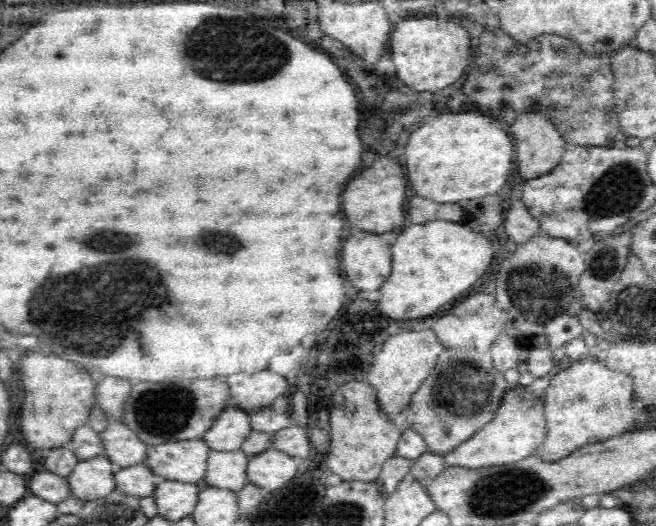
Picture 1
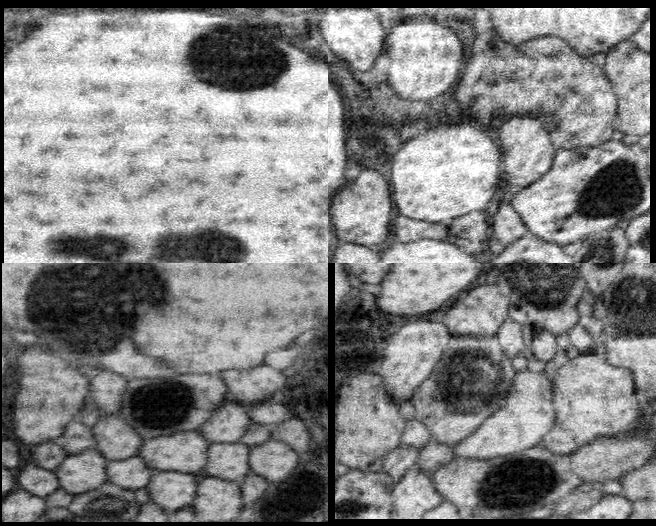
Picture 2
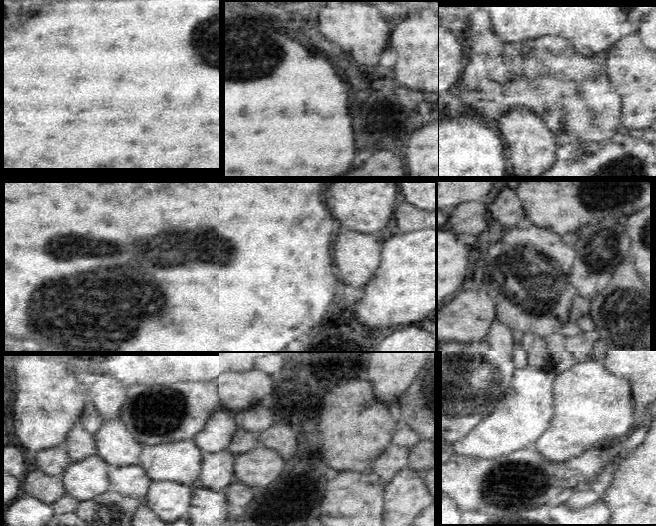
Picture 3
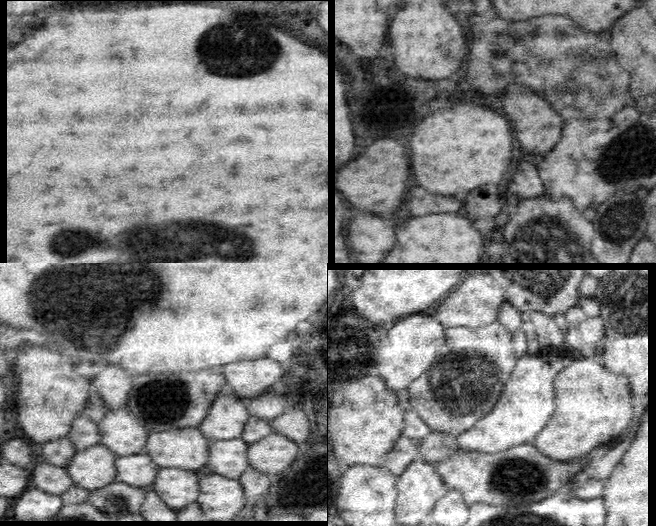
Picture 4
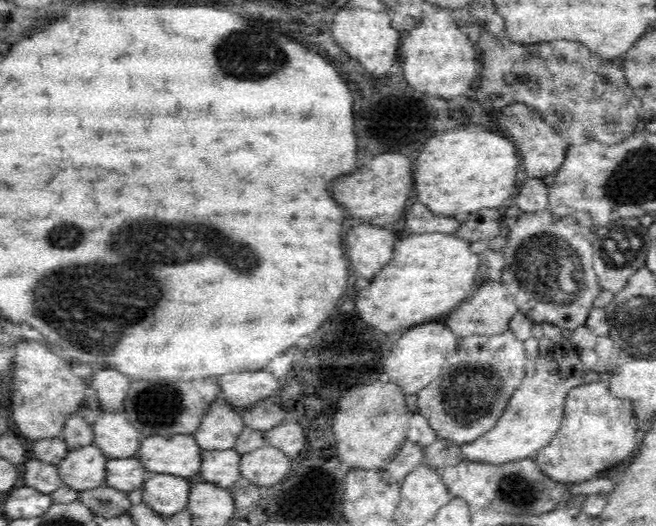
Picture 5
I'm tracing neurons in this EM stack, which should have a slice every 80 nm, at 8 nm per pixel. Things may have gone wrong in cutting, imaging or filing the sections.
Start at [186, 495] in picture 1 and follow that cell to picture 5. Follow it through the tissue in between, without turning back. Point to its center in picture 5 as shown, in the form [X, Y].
[165, 495]

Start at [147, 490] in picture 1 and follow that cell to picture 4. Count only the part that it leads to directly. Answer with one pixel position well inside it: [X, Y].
[137, 470]

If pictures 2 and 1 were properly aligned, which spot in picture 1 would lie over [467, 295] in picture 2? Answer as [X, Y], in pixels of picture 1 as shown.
[461, 299]

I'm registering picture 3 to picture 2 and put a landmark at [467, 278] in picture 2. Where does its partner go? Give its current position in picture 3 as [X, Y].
[455, 287]

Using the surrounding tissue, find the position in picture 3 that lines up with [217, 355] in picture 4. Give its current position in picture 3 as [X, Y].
[209, 367]

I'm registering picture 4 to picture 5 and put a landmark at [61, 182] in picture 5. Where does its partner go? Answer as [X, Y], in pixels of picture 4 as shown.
[55, 187]

